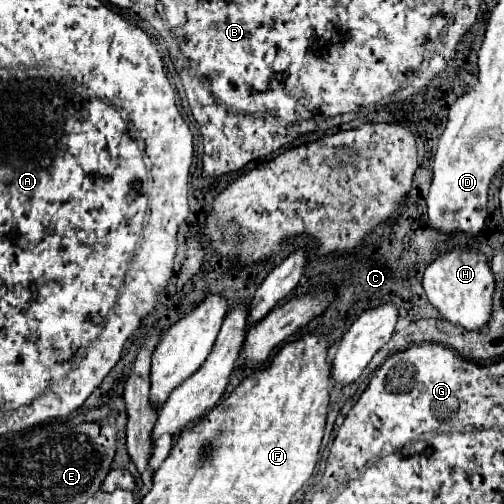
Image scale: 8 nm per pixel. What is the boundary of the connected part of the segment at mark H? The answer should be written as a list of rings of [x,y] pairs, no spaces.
[[[452,248],[426,266],[422,286],[430,304],[438,308],[440,316],[444,316],[446,320],[452,320],[466,330],[480,330],[488,324],[492,312],[494,274],[484,252],[472,248]]]

